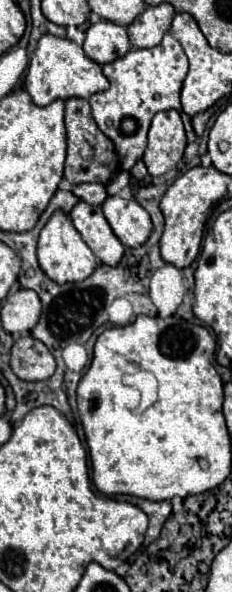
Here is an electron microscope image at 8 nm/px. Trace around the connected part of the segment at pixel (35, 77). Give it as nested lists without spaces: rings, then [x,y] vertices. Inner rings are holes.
[[[43,34],[43,38],[37,44],[37,50],[31,56],[27,78],[25,78],[25,88],[31,94],[33,102],[37,106],[47,106],[53,100],[61,98],[89,98],[95,92],[103,92],[109,88],[107,78],[101,72],[101,66],[87,58],[81,46],[67,38],[57,38],[53,34]]]

